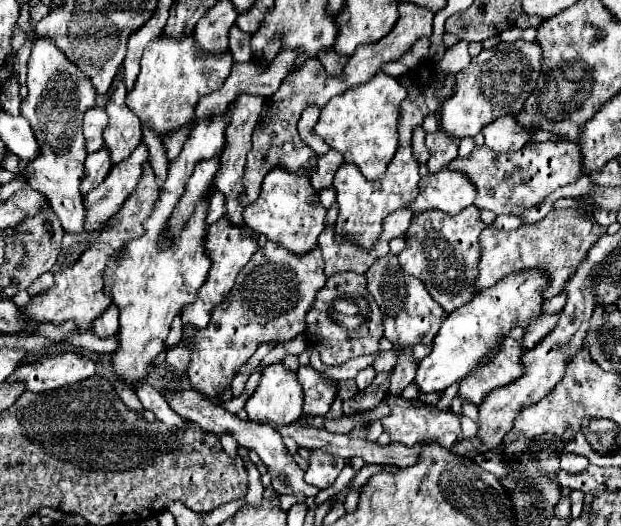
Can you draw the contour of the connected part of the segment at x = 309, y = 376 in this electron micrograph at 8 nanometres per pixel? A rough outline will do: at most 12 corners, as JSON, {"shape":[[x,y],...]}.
{"shape":[[311,365],[297,379],[305,391],[305,415],[325,415],[337,381]]}

